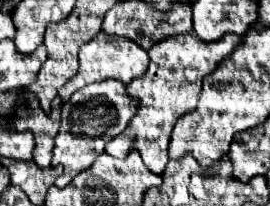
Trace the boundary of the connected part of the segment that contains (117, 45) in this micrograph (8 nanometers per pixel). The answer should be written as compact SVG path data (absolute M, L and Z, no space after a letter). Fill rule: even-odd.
M99 33L93 41L85 43L79 49L79 73L59 89L59 97L67 101L77 89L95 81L109 79L109 77L129 83L131 79L141 77L147 65L149 65L149 57L147 57L147 51L141 49L141 45L137 45L135 41L129 41L127 37L109 37L109 33Z

